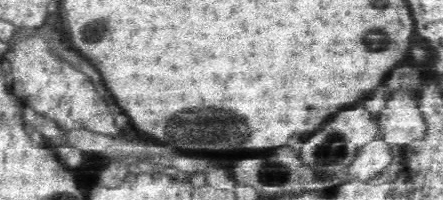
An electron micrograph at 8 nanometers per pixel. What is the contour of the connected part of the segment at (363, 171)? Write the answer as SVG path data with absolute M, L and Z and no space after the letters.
M377 138L365 147L365 152L360 152L361 156L349 167L350 178L357 178L362 183L373 180L379 176L383 170L387 170L395 156L393 156L393 148L391 144L385 142L382 138Z

